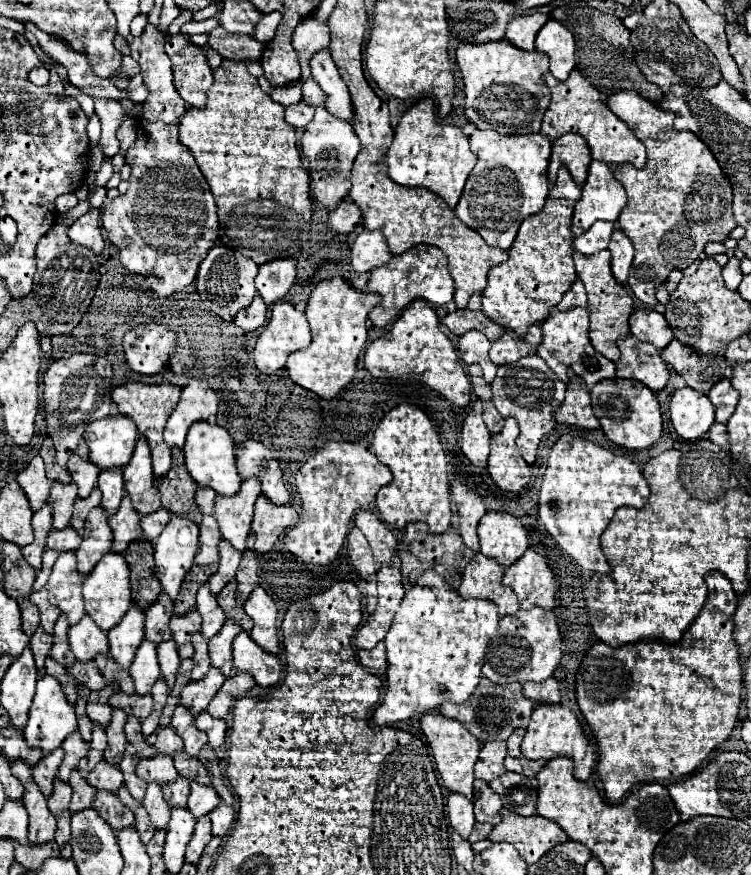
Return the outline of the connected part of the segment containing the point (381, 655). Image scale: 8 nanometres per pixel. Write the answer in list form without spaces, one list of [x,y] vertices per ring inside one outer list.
[[[378,642],[374,646],[374,650],[358,650],[358,660],[364,668],[372,668],[372,670],[380,670],[374,672],[378,676],[386,674],[386,650],[384,650],[384,642]]]

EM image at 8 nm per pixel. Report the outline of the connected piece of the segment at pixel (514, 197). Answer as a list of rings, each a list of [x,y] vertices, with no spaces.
[[[474,130],[470,136],[470,150],[478,156],[478,162],[466,180],[454,214],[474,228],[490,246],[508,250],[522,220],[540,212],[548,196],[550,186],[546,170],[552,140],[546,134],[506,136],[494,130]]]

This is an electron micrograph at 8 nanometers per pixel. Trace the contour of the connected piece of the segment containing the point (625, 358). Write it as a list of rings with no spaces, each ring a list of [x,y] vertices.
[[[628,336],[626,340],[618,342],[622,358],[616,362],[616,376],[638,380],[650,390],[658,392],[668,384],[670,370],[662,362],[658,348],[646,342],[638,342],[636,338]]]

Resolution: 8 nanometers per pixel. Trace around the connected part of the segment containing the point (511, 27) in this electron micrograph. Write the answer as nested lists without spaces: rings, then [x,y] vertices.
[[[542,12],[516,16],[506,28],[506,40],[510,40],[514,46],[518,46],[522,50],[534,50],[534,38],[548,20],[550,20],[550,16],[542,14]]]

